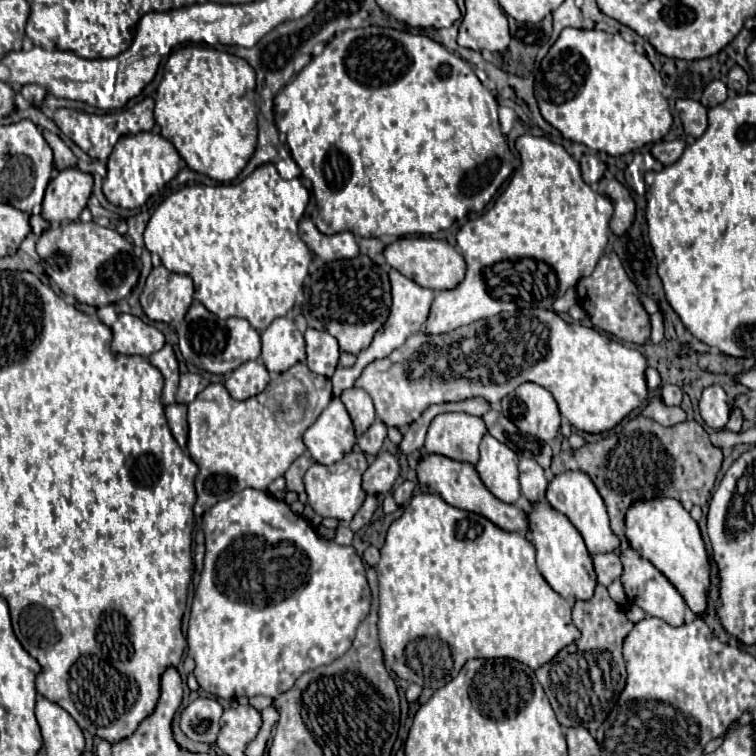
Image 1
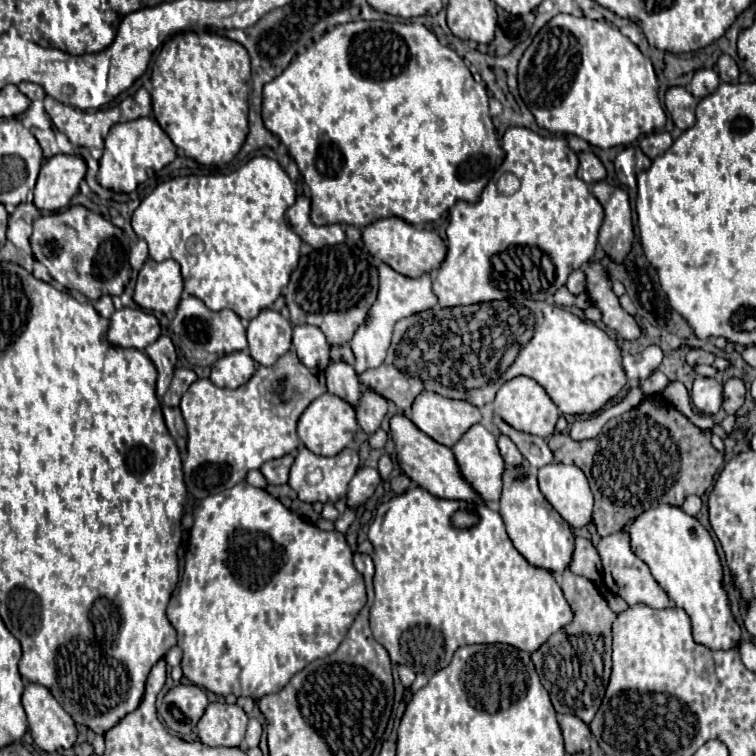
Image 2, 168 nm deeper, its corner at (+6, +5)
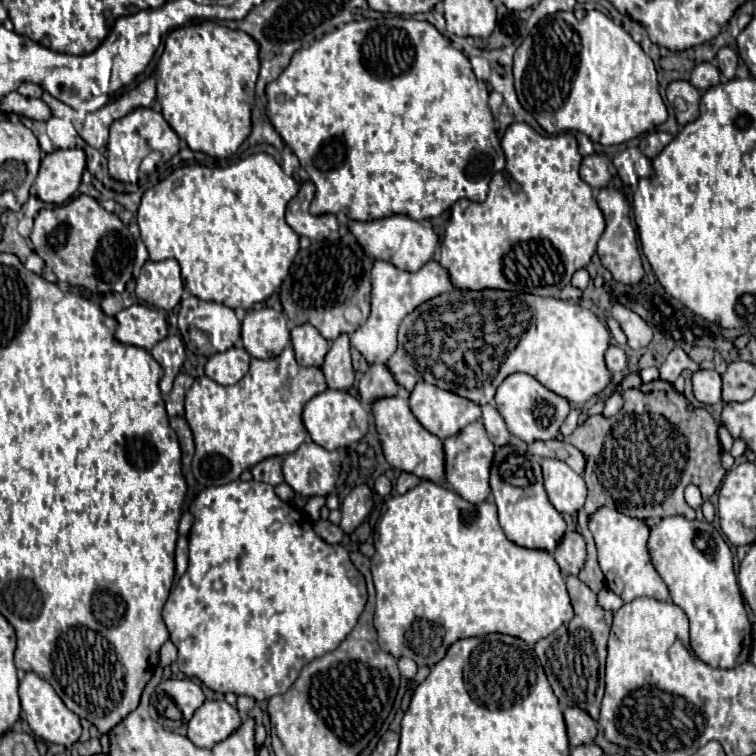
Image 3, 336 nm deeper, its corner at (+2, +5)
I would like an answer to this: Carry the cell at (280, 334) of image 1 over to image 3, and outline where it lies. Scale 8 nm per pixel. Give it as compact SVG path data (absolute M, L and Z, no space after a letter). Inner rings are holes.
M266 306L250 310L242 322L242 342L252 358L270 360L280 356L290 342L286 316Z

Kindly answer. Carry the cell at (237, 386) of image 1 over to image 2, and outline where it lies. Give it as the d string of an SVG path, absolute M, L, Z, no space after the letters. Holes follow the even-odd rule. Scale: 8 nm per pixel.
M232 352L222 356L210 372L210 380L220 388L238 388L250 380L256 364L246 352Z

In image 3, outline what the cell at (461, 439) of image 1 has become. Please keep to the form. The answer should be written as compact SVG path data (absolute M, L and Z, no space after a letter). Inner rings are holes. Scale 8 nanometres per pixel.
M420 380L410 394L410 410L418 422L440 440L480 420L480 406L476 402L436 388L424 380Z

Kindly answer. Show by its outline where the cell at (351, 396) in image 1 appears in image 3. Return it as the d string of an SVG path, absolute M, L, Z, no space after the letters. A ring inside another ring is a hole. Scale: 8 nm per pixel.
M338 336L326 354L326 360L322 364L322 372L326 376L328 370L328 388L348 392L354 386L354 370L350 362L350 344L348 336Z

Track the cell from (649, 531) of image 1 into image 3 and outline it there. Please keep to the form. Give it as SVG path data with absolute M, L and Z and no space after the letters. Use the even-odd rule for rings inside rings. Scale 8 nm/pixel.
M666 516L656 526L650 528L648 552L654 562L656 572L660 574L660 578L666 582L670 590L672 602L680 606L690 618L690 646L694 654L702 662L714 668L736 668L738 664L746 662L752 650L752 632L750 632L752 628L746 616L742 594L736 584L732 552L728 544L724 542L724 538L720 536L720 532L708 522L688 520L684 516Z

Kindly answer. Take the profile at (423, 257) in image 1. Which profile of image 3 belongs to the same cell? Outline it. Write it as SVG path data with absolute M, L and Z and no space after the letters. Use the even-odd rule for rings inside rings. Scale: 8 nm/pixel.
M394 214L380 220L370 220L370 222L354 220L350 222L350 232L356 236L364 252L368 252L368 256L372 256L374 260L386 260L406 272L418 272L428 260L432 260L434 250L438 246L438 236L430 226L422 226L420 222L402 214Z

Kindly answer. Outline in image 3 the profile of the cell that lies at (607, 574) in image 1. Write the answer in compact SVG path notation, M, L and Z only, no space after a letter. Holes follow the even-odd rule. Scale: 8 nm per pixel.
M568 530L564 540L554 552L554 558L562 570L564 576L568 574L578 574L586 562L586 542L576 530Z

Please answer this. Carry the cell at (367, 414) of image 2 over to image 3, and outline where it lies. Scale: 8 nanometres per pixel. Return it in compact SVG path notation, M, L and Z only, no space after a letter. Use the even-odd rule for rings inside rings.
M374 364L360 380L358 390L362 402L372 406L380 398L394 398L398 394L398 384L384 364Z

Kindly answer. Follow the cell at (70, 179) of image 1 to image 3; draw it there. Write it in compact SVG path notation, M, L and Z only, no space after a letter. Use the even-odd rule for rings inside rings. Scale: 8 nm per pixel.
M82 148L56 150L52 154L46 154L36 178L36 190L40 190L40 200L48 204L58 204L58 206L66 204L78 190L84 170L86 170L86 154Z

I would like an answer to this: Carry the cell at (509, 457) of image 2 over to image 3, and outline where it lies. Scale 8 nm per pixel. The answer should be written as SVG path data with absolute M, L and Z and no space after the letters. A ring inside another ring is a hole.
M490 404L482 406L482 420L484 420L486 432L488 432L488 436L490 436L490 440L496 448L502 448L504 444L510 444L512 434L508 432L504 418L500 416L500 412L494 406L490 406Z

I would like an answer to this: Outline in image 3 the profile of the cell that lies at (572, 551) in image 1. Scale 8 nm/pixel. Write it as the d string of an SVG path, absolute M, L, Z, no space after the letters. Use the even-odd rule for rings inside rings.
M512 438L508 446L496 450L494 464L490 470L490 486L492 486L492 498L498 506L500 524L508 540L524 548L546 550L552 554L556 550L556 544L564 540L564 532L568 526L562 514L548 500L548 494L542 484L540 462L536 456L528 454L526 442L522 442L520 438Z

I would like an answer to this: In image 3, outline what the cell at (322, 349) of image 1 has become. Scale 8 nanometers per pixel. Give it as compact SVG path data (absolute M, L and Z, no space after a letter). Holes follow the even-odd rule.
M302 324L292 328L292 346L296 360L302 366L322 366L324 356L328 354L328 340L312 328L312 324Z

